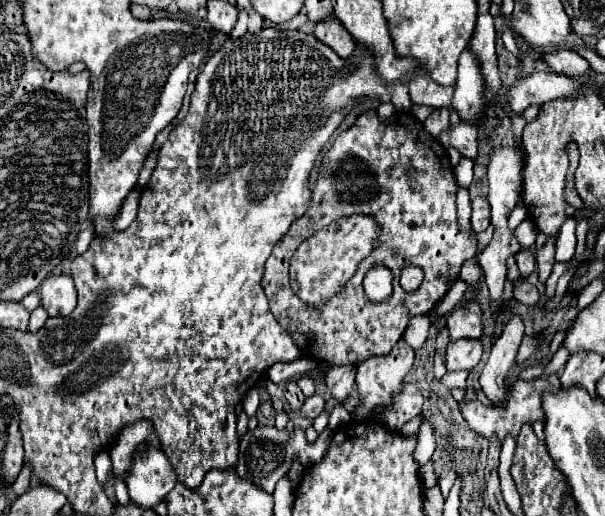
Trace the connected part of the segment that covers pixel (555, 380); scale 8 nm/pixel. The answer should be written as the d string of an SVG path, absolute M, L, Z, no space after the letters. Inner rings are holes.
M553 374L553 378L535 378L535 380L517 380L513 384L513 390L511 394L501 402L497 404L495 408L491 406L483 406L481 402L471 402L471 404L465 404L461 406L461 412L463 412L463 418L467 420L469 428L473 432L477 432L479 436L483 438L491 438L491 436L497 436L499 442L503 442L507 436L513 436L517 438L519 430L523 424L533 424L537 420L545 422L545 412L543 412L543 394L555 394L559 392L559 376Z

